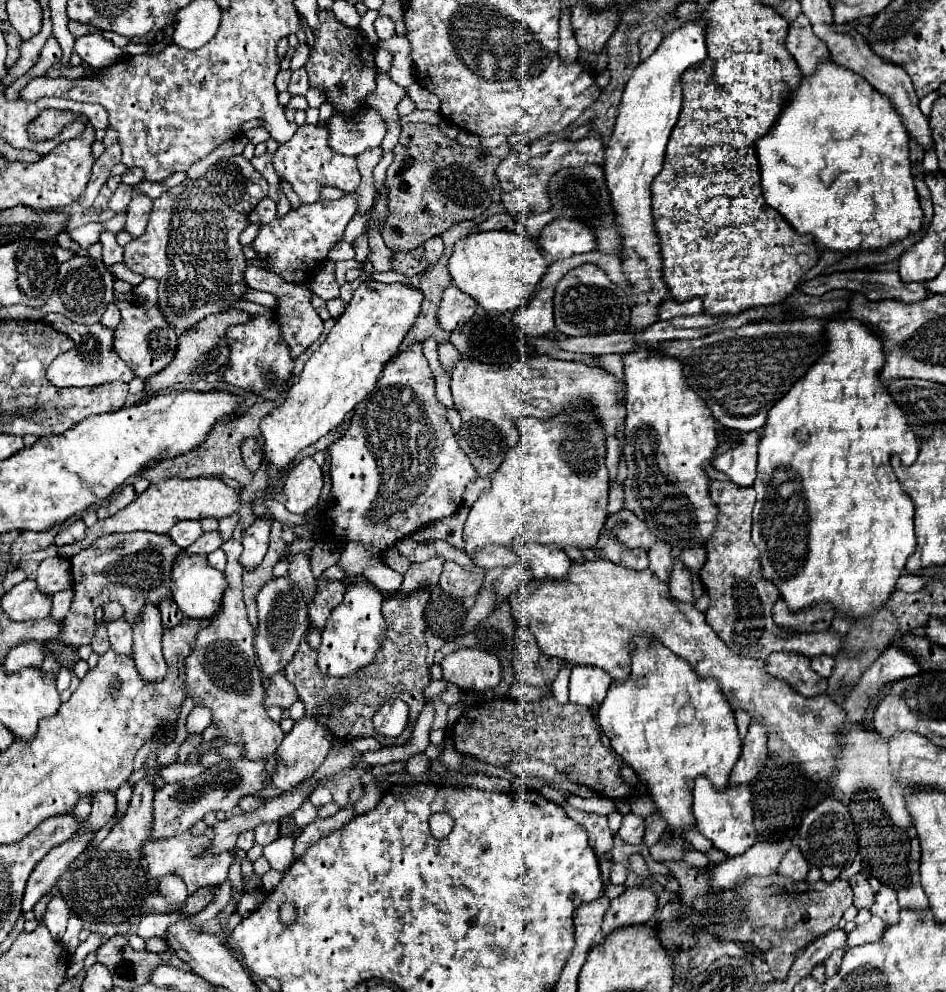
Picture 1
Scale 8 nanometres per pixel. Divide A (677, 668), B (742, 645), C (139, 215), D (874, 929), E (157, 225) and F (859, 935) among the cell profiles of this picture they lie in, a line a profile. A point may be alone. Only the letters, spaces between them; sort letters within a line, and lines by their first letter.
A
B
C
D F
E

